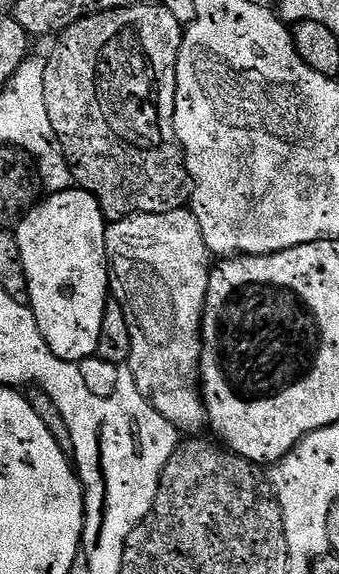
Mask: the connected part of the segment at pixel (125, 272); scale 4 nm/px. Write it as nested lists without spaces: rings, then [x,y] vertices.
[[[189,208],[167,213],[136,213],[106,226],[106,257],[110,260],[110,297],[120,303],[128,319],[132,351],[128,364],[139,393],[182,435],[198,435],[207,428],[206,405],[202,401],[198,365],[202,361],[202,312],[206,306],[207,283],[212,254],[204,243],[200,223]]]

